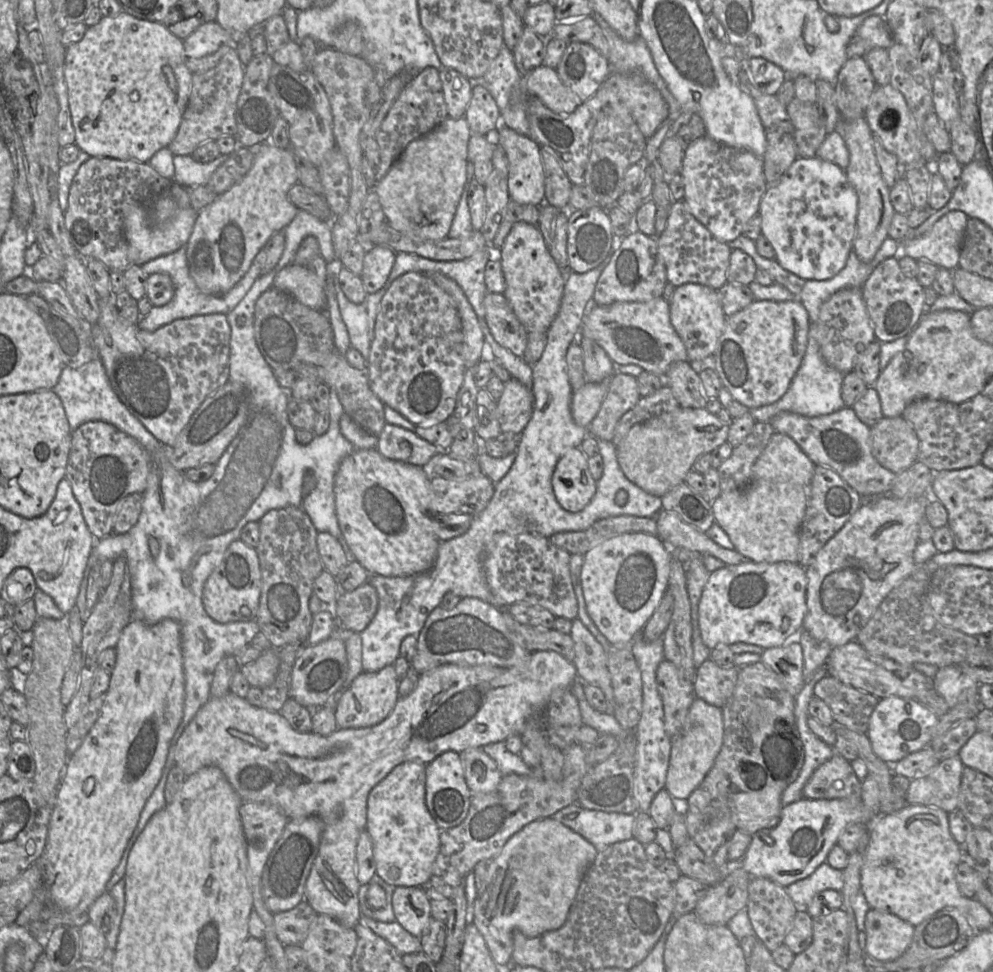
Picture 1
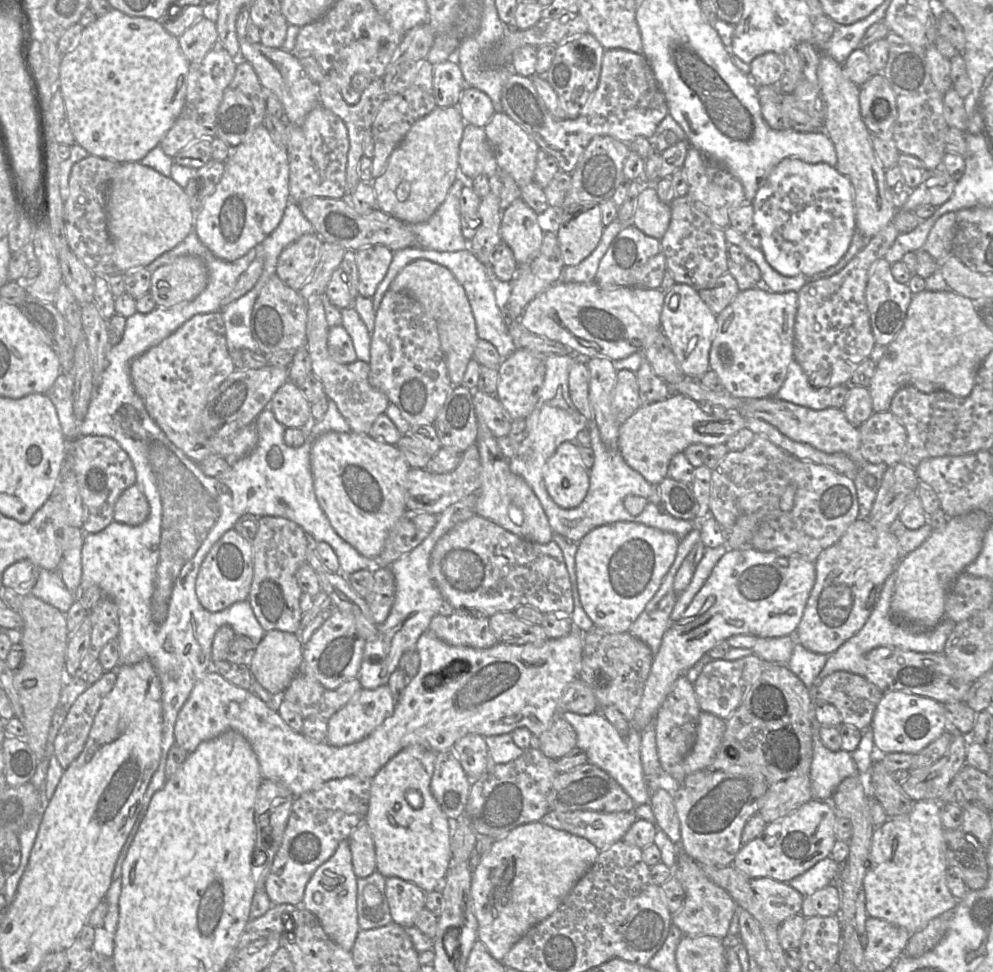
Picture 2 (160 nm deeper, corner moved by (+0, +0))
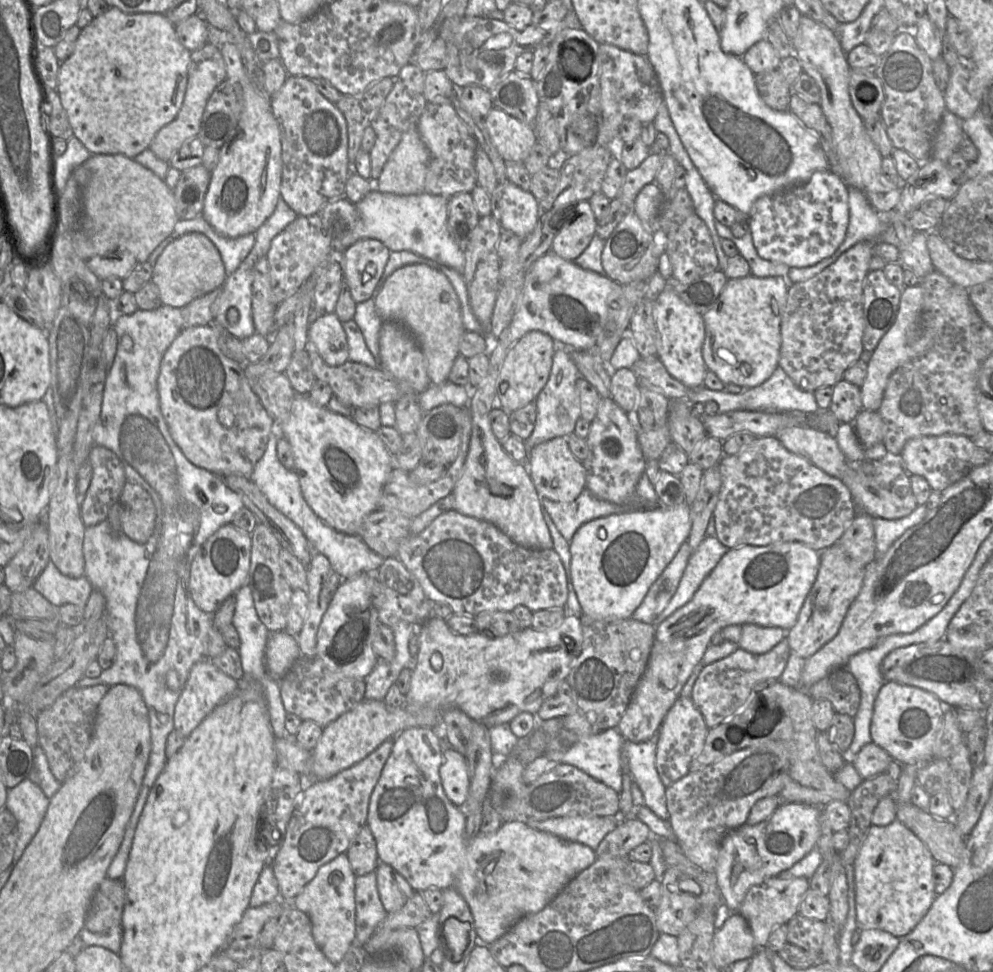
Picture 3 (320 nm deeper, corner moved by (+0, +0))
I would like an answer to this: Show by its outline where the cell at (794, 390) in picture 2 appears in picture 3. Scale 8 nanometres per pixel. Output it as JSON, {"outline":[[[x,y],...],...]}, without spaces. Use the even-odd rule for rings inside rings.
{"outline":[[[777,367],[773,374],[767,379],[764,383],[759,386],[746,388],[743,392],[739,394],[732,394],[726,391],[714,391],[710,390],[705,386],[700,387],[699,389],[693,390],[687,398],[680,399],[686,400],[690,403],[706,403],[708,401],[714,401],[718,405],[718,411],[716,414],[725,414],[730,411],[763,411],[763,412],[785,412],[785,411],[802,411],[806,413],[814,413],[819,410],[817,405],[814,392],[806,392],[799,389],[791,378],[787,375],[787,373],[781,368]]]}

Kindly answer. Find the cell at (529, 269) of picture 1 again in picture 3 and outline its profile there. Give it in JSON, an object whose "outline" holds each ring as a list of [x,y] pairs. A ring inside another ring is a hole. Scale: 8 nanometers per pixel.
{"outline":[[[506,179],[501,186],[502,229],[512,231],[521,239],[525,239],[534,230],[538,218],[539,201],[531,193]]]}

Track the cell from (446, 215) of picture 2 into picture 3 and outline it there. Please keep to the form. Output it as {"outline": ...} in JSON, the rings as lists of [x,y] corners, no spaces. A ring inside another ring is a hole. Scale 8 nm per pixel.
{"outline":[[[371,190],[355,204],[359,218],[354,228],[341,238],[331,241],[331,248],[344,252],[360,239],[377,239],[389,251],[410,251],[458,271],[465,265],[464,251],[450,237],[447,227],[449,197],[427,192],[415,195],[396,195]]]}

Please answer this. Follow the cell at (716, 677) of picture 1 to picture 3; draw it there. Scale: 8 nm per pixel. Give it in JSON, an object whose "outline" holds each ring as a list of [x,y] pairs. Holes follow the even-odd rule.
{"outline":[[[784,638],[764,654],[753,654],[738,647],[729,656],[703,667],[693,686],[691,699],[707,727],[713,728],[737,714],[745,706],[756,683],[765,679],[779,679],[790,652],[788,640]]]}

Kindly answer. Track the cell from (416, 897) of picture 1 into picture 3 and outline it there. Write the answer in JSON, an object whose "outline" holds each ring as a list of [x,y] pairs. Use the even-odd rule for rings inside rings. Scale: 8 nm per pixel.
{"outline":[[[379,861],[375,869],[377,888],[387,913],[401,909],[414,893],[407,880],[390,865]]]}

